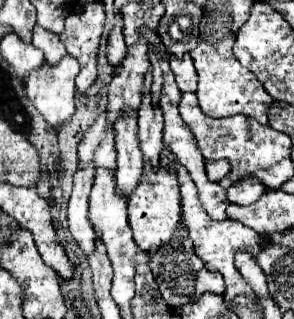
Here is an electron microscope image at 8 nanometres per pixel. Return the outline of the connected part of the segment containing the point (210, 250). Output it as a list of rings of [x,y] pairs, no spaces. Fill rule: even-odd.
[[[174,165],[176,169],[176,175],[178,175],[178,181],[180,181],[180,193],[182,193],[182,219],[188,227],[188,233],[194,241],[194,251],[196,255],[206,263],[206,267],[210,271],[218,271],[222,273],[224,281],[226,281],[226,293],[224,293],[224,299],[230,303],[232,297],[238,297],[238,295],[248,295],[248,297],[254,297],[256,301],[256,295],[254,291],[248,287],[248,283],[244,283],[242,275],[238,273],[238,269],[234,267],[234,253],[236,251],[248,251],[250,255],[258,255],[262,245],[260,245],[260,235],[256,231],[252,231],[250,227],[244,227],[242,223],[236,223],[236,221],[214,221],[210,219],[210,215],[204,211],[204,207],[200,205],[200,199],[198,199],[198,191],[196,191],[196,185],[192,183],[188,171],[180,165]]]

